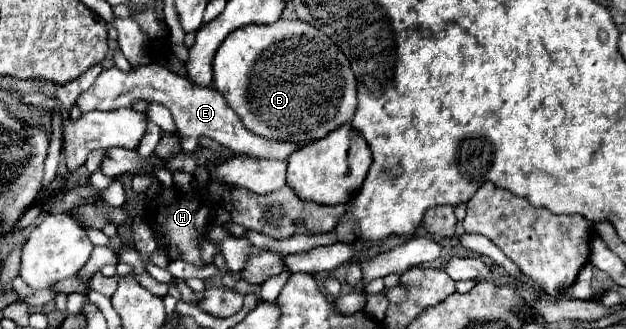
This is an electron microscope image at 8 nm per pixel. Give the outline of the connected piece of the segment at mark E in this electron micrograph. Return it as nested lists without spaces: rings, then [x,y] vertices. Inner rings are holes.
[[[156,63],[132,67],[128,73],[122,73],[116,67],[104,69],[98,75],[98,79],[94,81],[94,85],[76,99],[76,107],[82,113],[94,111],[94,109],[116,111],[116,109],[124,109],[124,107],[134,107],[136,101],[158,103],[158,105],[164,105],[172,113],[176,129],[182,137],[180,139],[182,149],[187,153],[196,151],[200,135],[206,135],[206,137],[218,141],[220,145],[228,147],[236,155],[250,155],[250,157],[258,157],[258,159],[286,161],[294,151],[304,147],[304,143],[272,141],[272,139],[266,139],[266,137],[260,137],[260,135],[248,131],[244,127],[244,123],[240,121],[240,117],[228,107],[228,103],[224,101],[224,97],[218,91],[194,85],[190,79],[180,77],[180,75],[172,73],[170,69],[156,65]]]

